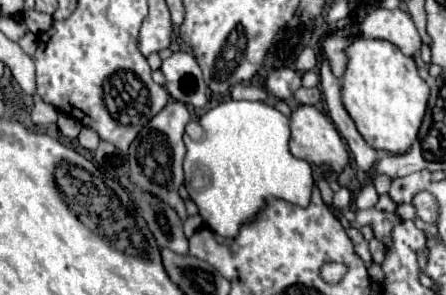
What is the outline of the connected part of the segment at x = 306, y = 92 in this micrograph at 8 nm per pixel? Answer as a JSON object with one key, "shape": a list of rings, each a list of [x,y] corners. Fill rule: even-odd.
{"shape":[[[299,87],[295,91],[295,101],[299,105],[317,105],[321,103],[321,91],[319,89],[307,89],[307,87]]]}

